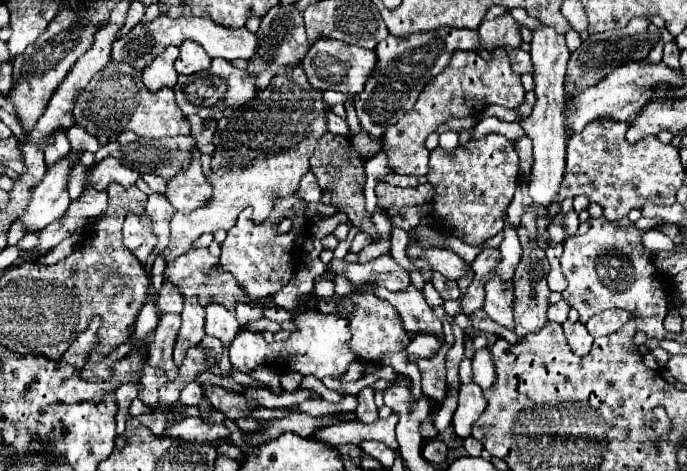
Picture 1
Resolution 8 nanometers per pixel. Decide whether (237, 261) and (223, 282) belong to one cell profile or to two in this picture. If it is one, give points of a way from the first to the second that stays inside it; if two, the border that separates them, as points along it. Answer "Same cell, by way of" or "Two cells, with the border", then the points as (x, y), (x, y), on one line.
Two cells, with the border (219, 258), (220, 266), (234, 276), (238, 284), (243, 287), (252, 300), (261, 300), (266, 296), (273, 295)

